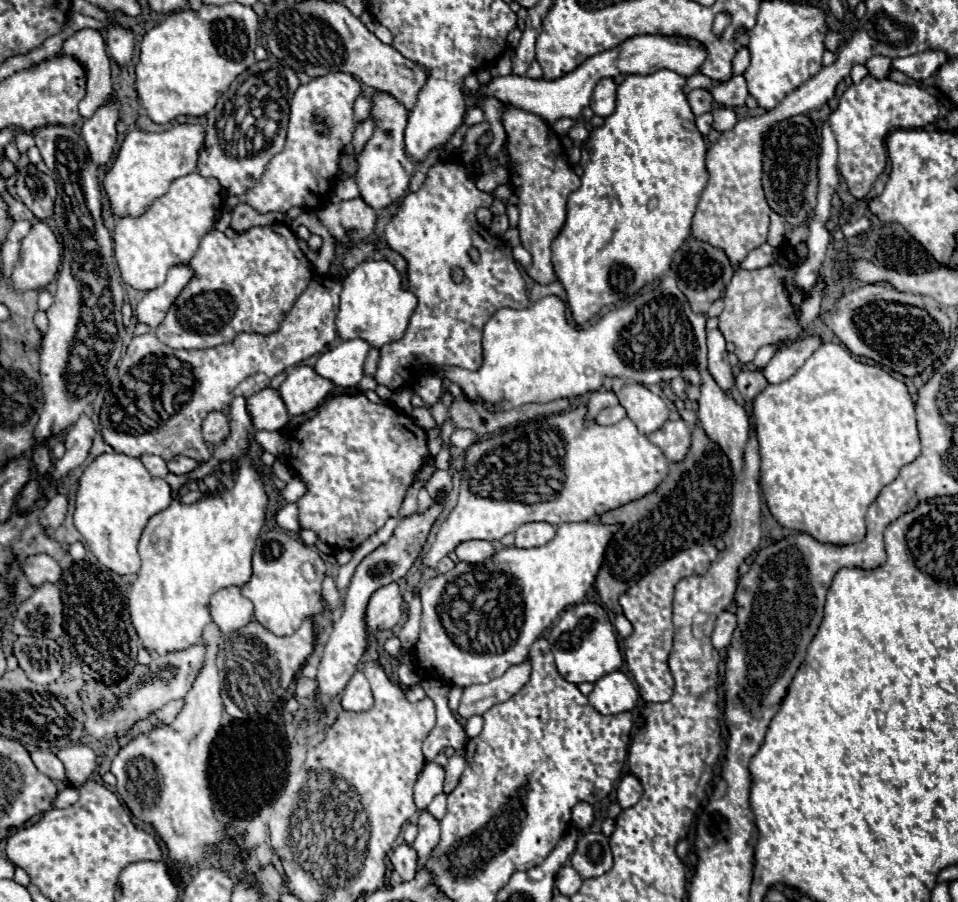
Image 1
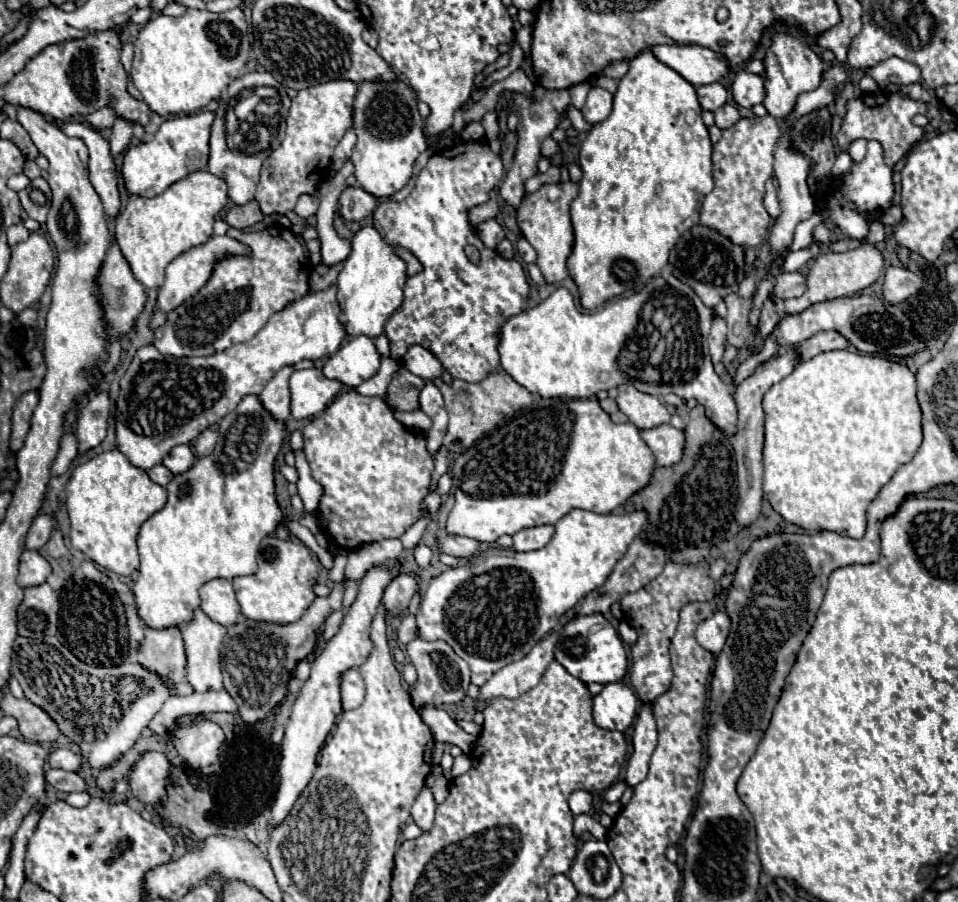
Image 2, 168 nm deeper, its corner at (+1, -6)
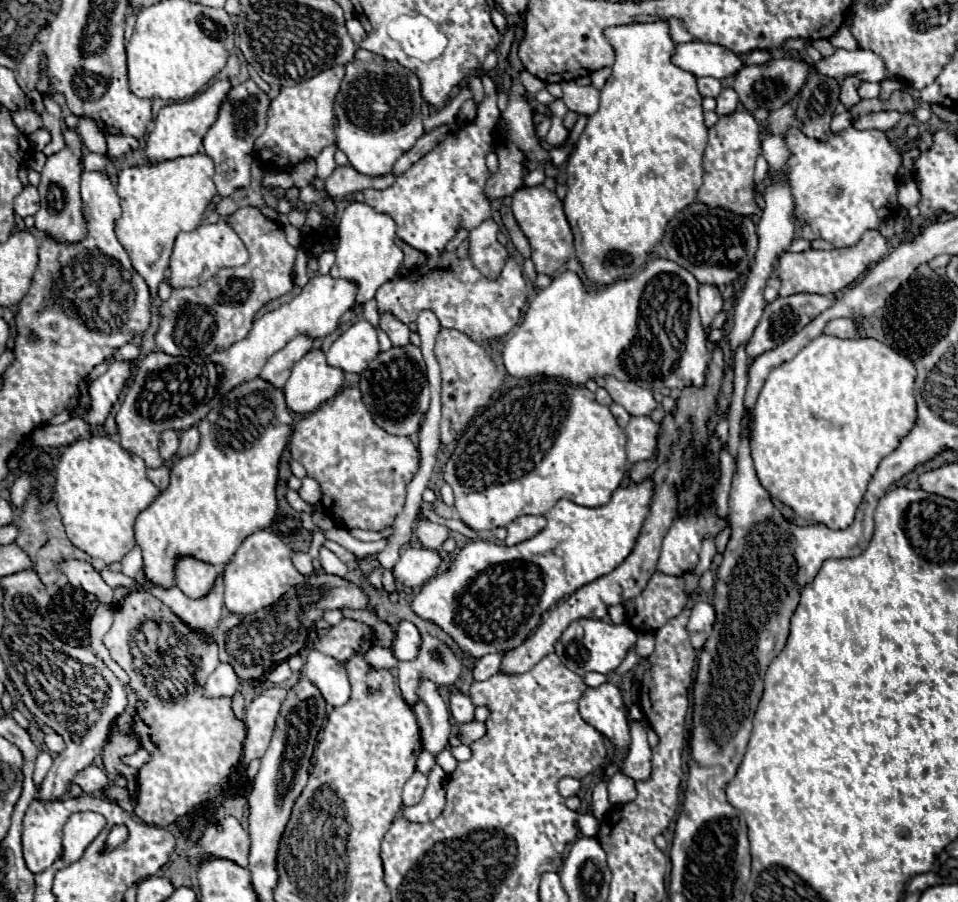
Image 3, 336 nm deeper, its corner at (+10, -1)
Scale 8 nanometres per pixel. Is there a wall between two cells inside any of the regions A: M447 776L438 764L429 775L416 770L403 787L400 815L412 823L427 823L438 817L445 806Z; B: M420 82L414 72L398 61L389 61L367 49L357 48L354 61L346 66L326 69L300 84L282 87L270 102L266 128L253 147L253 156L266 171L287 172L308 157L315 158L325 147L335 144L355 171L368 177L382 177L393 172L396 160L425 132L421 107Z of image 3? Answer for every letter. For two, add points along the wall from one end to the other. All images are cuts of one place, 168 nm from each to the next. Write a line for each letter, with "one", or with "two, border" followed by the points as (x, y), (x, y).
A: two, border (427, 775), (427, 784), (421, 799), (416, 804), (403, 806)
B: two, border (345, 66), (339, 89), (333, 101), (333, 113), (336, 119), (334, 130), (335, 143)

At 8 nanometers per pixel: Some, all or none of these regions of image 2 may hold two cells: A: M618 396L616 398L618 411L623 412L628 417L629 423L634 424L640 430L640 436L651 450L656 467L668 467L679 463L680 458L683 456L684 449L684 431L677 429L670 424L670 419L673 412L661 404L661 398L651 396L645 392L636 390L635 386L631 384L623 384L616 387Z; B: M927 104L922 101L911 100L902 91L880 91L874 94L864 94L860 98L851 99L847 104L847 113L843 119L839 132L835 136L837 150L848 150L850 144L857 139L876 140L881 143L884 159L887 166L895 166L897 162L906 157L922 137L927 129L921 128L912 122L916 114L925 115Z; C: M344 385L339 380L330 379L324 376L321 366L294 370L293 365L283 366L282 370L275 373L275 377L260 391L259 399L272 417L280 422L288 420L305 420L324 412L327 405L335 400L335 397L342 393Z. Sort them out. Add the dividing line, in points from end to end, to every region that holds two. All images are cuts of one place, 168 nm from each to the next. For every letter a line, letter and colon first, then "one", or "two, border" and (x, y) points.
A: two, border (669, 423), (662, 423), (640, 430)
B: one
C: two, border (294, 370), (288, 380), (290, 397), (289, 416), (291, 419)

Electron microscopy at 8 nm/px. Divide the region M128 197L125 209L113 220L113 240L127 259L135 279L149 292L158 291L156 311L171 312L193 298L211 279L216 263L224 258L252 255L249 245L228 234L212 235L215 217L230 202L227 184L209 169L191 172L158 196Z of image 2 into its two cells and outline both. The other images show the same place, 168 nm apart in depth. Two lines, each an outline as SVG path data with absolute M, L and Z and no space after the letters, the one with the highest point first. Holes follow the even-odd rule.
M209 169L191 172L174 182L158 196L129 195L125 209L113 220L113 240L127 259L131 272L148 291L158 291L165 281L168 264L186 250L207 242L213 234L213 222L221 209L229 205L228 187Z
M228 234L224 236L213 236L200 246L195 246L179 254L178 258L174 258L166 269L165 281L161 288L158 289L158 298L156 298L156 311L164 313L171 312L178 308L187 299L193 298L207 281L211 279L212 271L215 271L216 263L222 262L224 258L235 256L251 256L252 250L249 245L242 244Z

